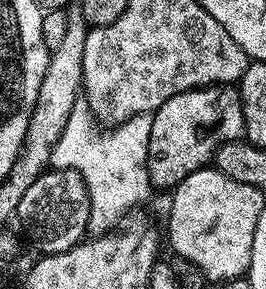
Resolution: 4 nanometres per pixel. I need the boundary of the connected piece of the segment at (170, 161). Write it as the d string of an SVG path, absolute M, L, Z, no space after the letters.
M218 85L215 87L196 87L190 91L171 97L160 109L152 112L151 141L147 141L147 169L154 188L172 189L191 173L210 166L218 149L225 143L236 143L245 134L245 118L241 108L241 93L236 86Z

